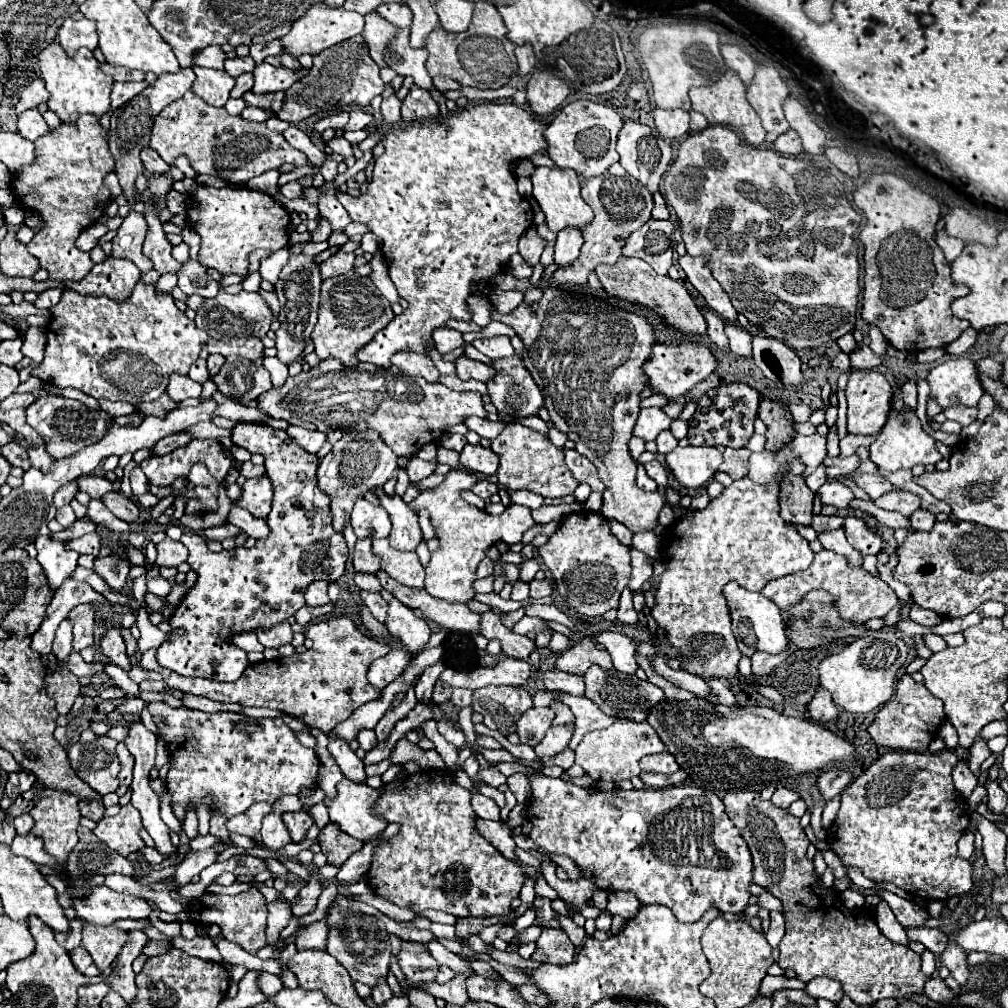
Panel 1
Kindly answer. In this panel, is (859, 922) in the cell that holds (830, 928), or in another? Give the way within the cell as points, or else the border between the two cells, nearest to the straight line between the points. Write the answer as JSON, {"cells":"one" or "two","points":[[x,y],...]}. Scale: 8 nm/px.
{"cells":"one","points":[[846,923]]}

